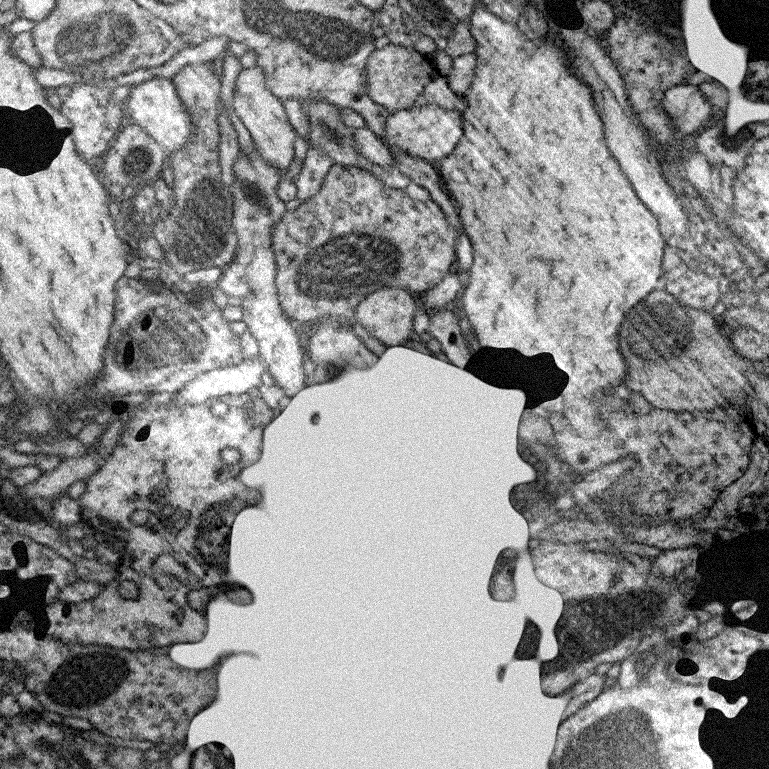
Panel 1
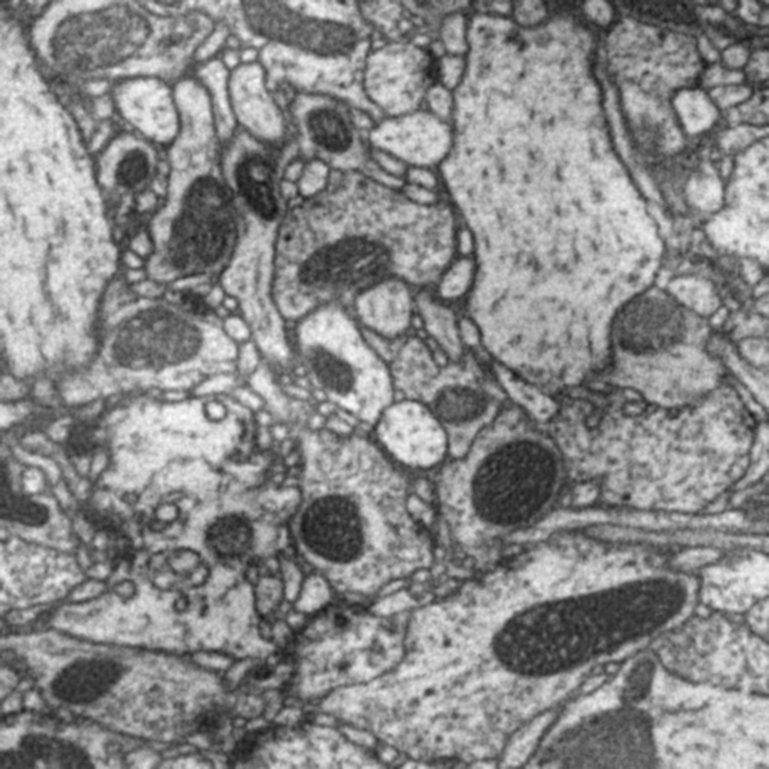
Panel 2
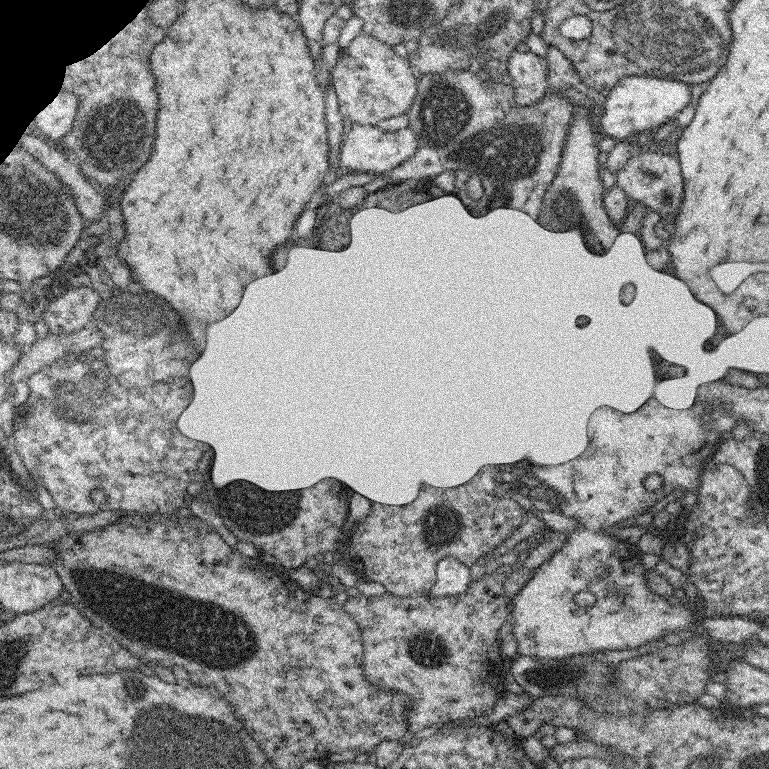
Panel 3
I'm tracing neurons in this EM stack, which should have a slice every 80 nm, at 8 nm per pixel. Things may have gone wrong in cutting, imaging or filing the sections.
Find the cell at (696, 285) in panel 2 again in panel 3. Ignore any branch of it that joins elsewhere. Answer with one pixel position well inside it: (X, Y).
(76, 309)

